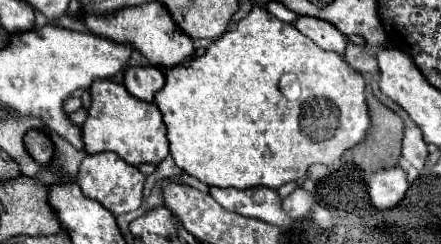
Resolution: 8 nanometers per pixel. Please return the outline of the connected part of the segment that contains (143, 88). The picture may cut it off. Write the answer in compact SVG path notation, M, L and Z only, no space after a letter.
M132 66L124 72L124 86L126 90L136 96L138 100L152 102L154 92L164 84L164 72L154 66Z

